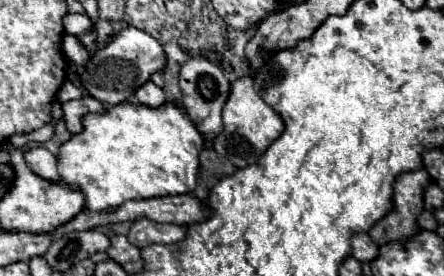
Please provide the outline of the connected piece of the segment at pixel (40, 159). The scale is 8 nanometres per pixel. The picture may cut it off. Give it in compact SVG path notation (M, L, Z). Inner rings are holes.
M46 148L26 150L26 152L24 152L24 158L26 158L28 168L30 168L36 176L40 176L40 178L44 178L44 180L48 180L48 182L58 182L58 180L60 180L58 172L56 172L56 158L54 158Z

